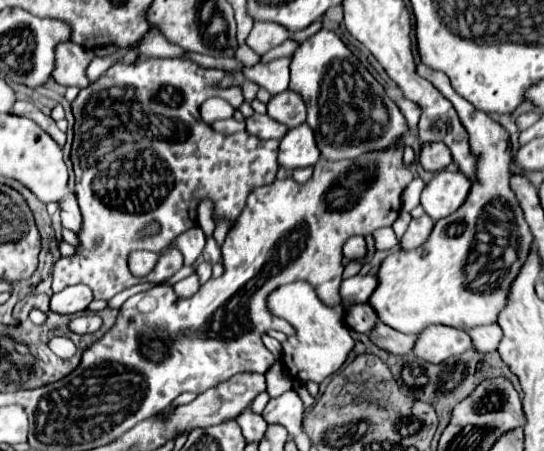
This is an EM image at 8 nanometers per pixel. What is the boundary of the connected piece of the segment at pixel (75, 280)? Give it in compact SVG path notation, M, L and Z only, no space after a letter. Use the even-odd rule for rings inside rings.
M140 55L132 65L126 65L124 61L116 61L98 81L90 83L86 89L82 89L82 91L78 93L78 97L72 101L72 113L74 113L76 123L74 123L74 143L72 143L72 155L70 155L70 157L72 157L74 175L76 175L76 197L78 197L78 205L80 205L80 211L82 211L82 219L84 219L84 221L82 221L82 231L80 231L80 235L78 235L82 245L78 247L78 255L74 255L74 257L62 257L62 259L56 261L54 273L52 273L52 277L54 277L52 291L58 293L58 291L62 291L62 289L68 287L68 285L84 283L84 285L88 285L88 287L92 289L94 299L104 299L104 301L108 301L110 297L114 297L114 295L120 293L122 289L128 289L128 287L132 287L132 285L136 285L136 283L146 283L146 281L152 283L152 281L158 281L156 277L172 277L172 275L182 267L182 253L180 253L180 251L172 249L172 251L168 251L166 255L162 255L162 257L158 259L156 267L154 267L148 275L144 275L144 277L136 277L136 275L130 273L130 269L128 269L128 255L130 255L132 251L136 251L136 249L162 251L174 237L178 237L180 233L192 229L192 227L196 225L196 207L198 207L198 199L202 199L202 197L208 195L208 197L216 203L216 215L218 215L218 217L228 217L230 221L234 221L234 219L240 215L240 211L244 209L246 197L250 195L250 191L252 191L254 187L268 185L268 183L274 181L276 169L278 169L278 161L276 161L276 157L278 157L278 145L280 145L278 139L262 141L262 139L252 137L252 135L248 135L248 133L222 135L222 133L216 133L210 125L206 125L206 123L202 121L202 117L200 117L200 105L202 105L206 99L210 99L210 97L222 95L222 99L228 101L235 109L238 109L244 102L242 91L240 91L238 87L230 87L230 89L218 87L220 79L222 79L224 75L226 75L226 73L224 73L222 69L206 69L206 67L196 65L196 63L190 61L190 59L162 59L162 57ZM152 219L156 219L156 221L162 225L162 231L160 231L158 235L154 235L154 237L144 237L144 239L142 239L142 237L138 235L138 231L140 231L146 223L150 223Z

